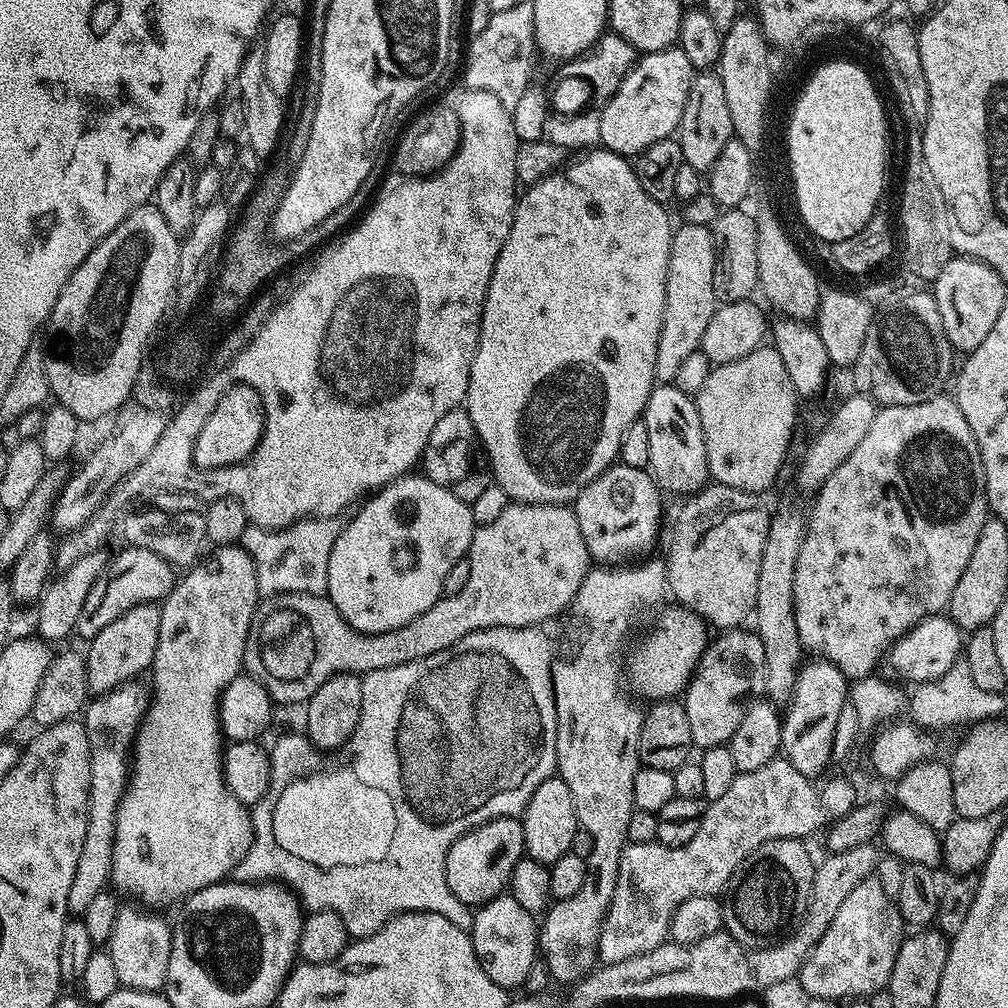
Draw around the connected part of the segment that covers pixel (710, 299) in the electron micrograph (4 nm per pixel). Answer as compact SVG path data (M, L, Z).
M681 223L673 231L668 277L666 278L666 306L662 318L662 334L658 338L658 354L654 354L654 374L661 384L670 384L674 374L678 374L681 362L700 351L702 333L718 301L714 294L714 258L716 247L711 227L703 224Z

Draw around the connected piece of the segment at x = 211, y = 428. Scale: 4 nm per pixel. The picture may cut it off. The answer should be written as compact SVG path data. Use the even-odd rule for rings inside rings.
M248 384L229 385L193 444L193 463L202 470L241 465L251 457L263 430L264 408L257 391Z

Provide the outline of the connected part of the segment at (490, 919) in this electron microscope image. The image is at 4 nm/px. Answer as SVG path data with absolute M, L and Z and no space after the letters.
M501 894L475 909L470 929L474 954L490 974L490 978L505 990L519 989L530 970L538 963L538 920L523 906L518 906L510 894Z

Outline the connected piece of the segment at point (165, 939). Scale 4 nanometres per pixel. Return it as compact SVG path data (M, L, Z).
M121 907L106 950L113 959L119 982L123 987L138 989L139 992L161 991L164 987L166 970L169 969L173 929L160 914L136 908Z

